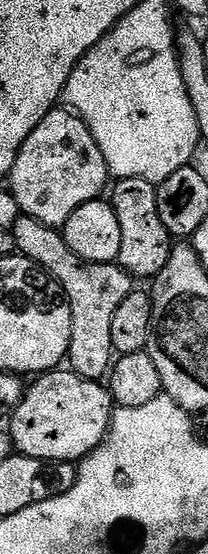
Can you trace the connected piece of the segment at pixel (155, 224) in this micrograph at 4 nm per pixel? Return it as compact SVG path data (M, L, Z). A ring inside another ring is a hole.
M142 178L116 180L110 188L110 203L122 226L122 250L118 263L137 281L155 278L162 266L166 266L174 247L173 236L168 233L166 226L162 226L162 218L158 218L156 190L157 185Z

